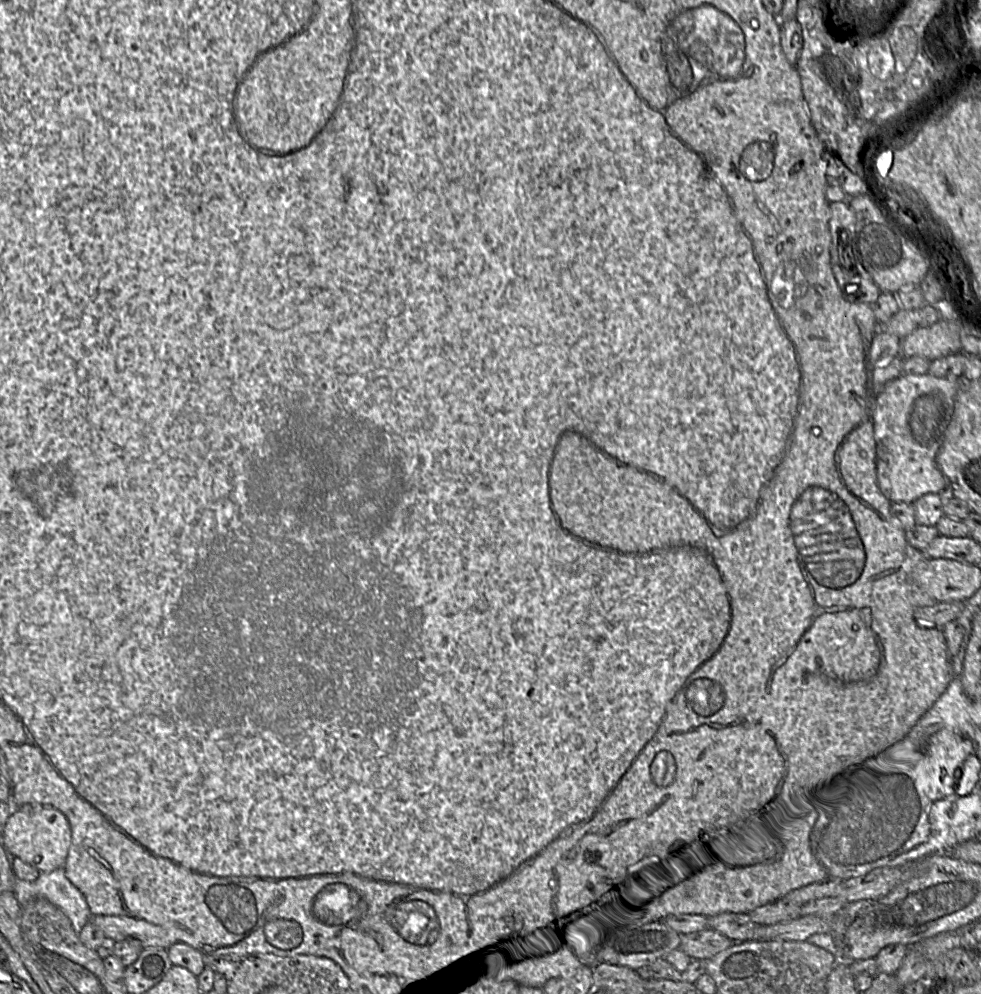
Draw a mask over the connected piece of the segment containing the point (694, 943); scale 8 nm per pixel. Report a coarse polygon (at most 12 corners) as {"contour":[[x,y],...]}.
{"contour":[[707,928],[681,934],[680,950],[708,959],[734,941]]}

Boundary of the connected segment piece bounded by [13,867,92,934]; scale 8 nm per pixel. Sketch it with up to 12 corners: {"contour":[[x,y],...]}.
{"contour":[[63,867],[34,881],[16,878],[21,905],[47,899],[69,918],[77,934],[91,921],[84,895]]}

